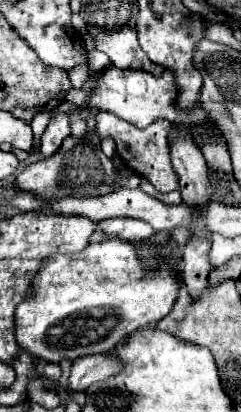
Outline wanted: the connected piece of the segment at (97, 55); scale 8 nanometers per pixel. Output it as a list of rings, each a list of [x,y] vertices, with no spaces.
[[[94,50],[94,52],[88,52],[88,64],[90,64],[90,70],[92,72],[98,72],[98,70],[102,70],[104,66],[108,66],[108,56],[104,54],[104,52],[100,52],[100,50]]]

